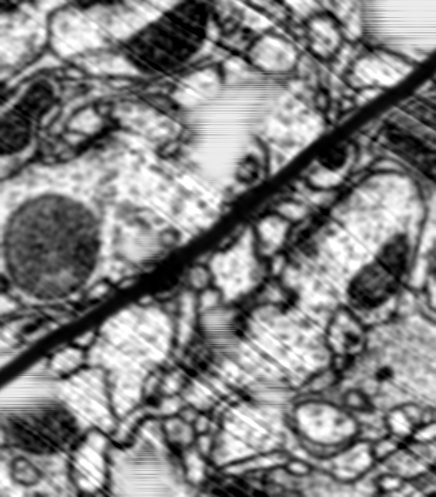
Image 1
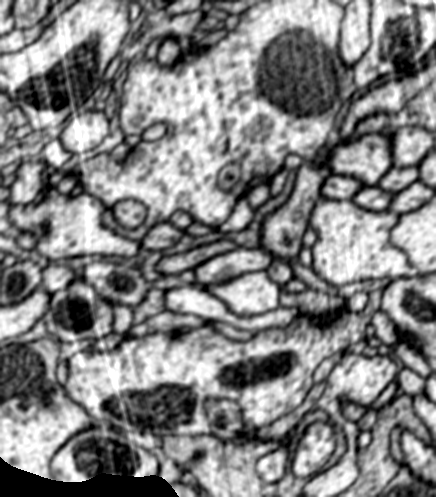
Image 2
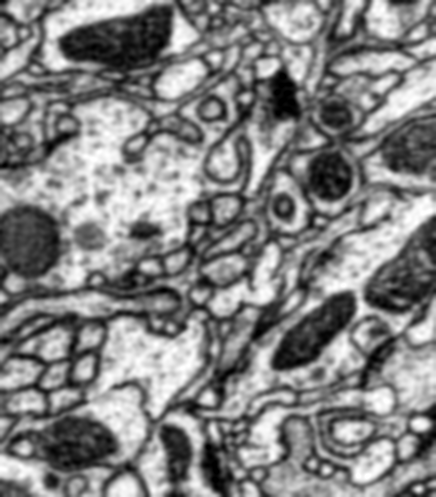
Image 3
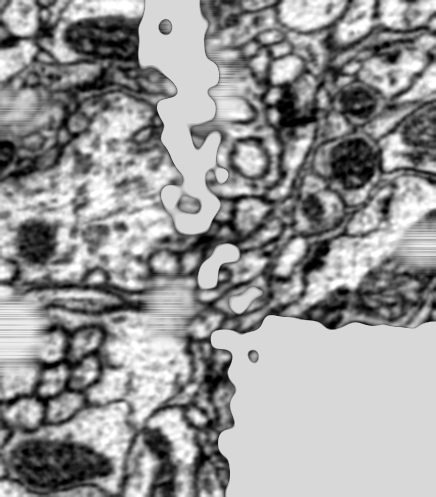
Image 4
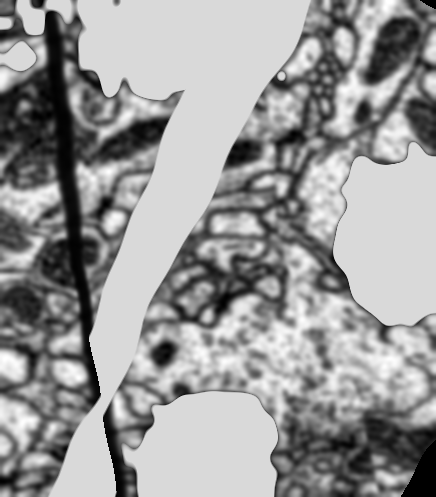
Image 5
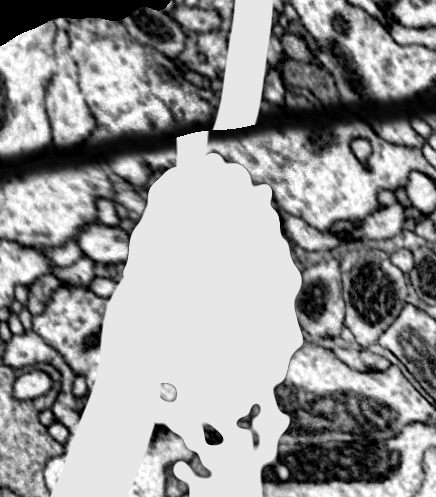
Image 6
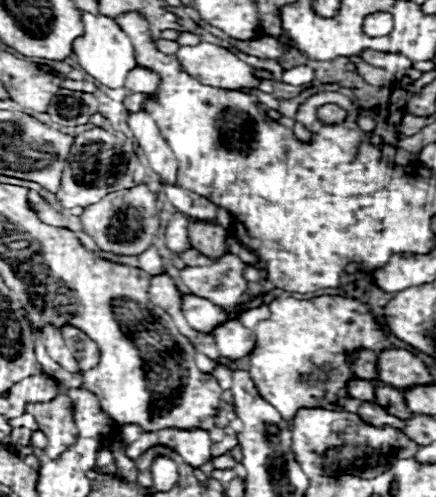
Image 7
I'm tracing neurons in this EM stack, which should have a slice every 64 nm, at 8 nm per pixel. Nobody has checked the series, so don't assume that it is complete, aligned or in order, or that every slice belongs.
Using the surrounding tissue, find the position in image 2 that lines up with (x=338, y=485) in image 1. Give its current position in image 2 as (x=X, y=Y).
(x=359, y=473)

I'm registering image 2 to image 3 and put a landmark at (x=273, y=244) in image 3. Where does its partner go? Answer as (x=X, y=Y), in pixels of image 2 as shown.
(x=170, y=296)

